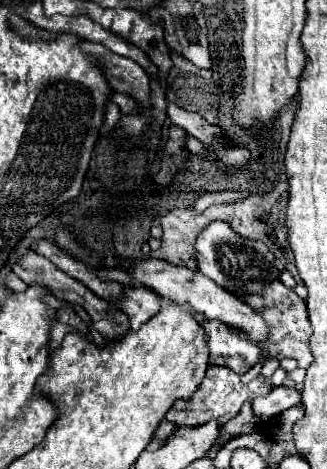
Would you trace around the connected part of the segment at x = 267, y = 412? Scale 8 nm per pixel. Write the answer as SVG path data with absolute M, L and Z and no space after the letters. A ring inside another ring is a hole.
M273 388L271 394L261 396L257 400L253 400L252 410L258 418L263 421L272 419L281 414L283 410L295 406L297 402L301 402L301 390L299 388Z

